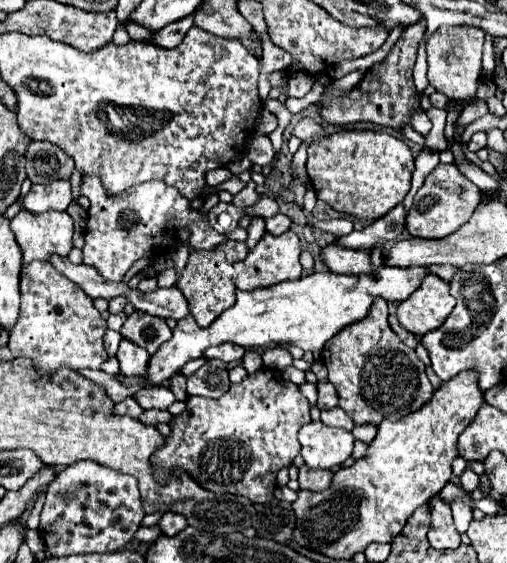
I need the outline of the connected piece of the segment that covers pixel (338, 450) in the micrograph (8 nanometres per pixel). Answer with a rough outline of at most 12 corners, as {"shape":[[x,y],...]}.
{"shape":[[322,422],[298,440],[310,468],[334,468],[354,448],[352,432]]}

